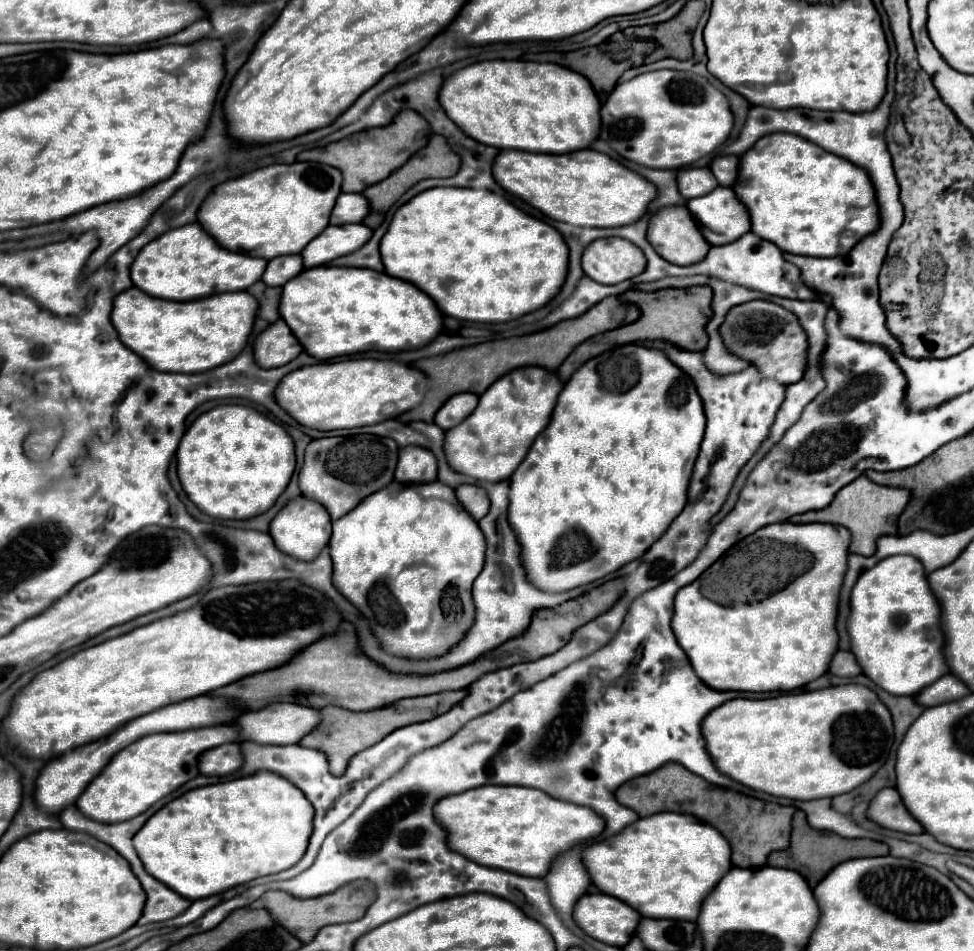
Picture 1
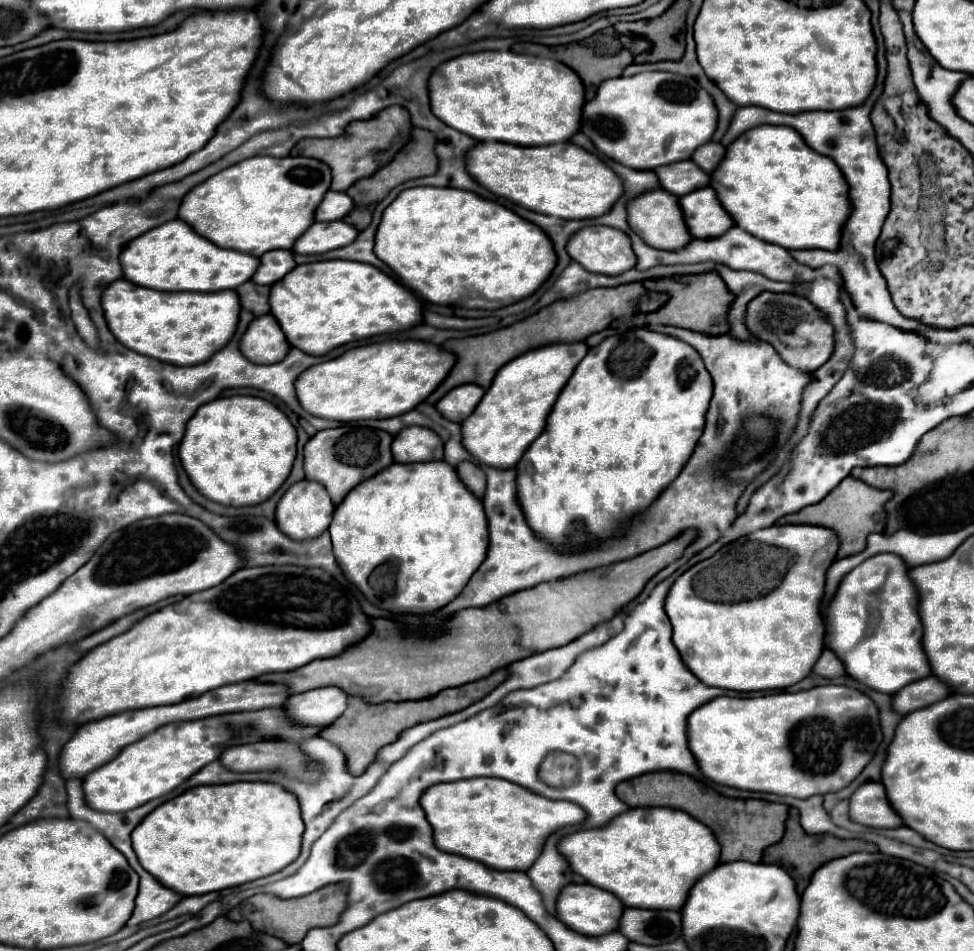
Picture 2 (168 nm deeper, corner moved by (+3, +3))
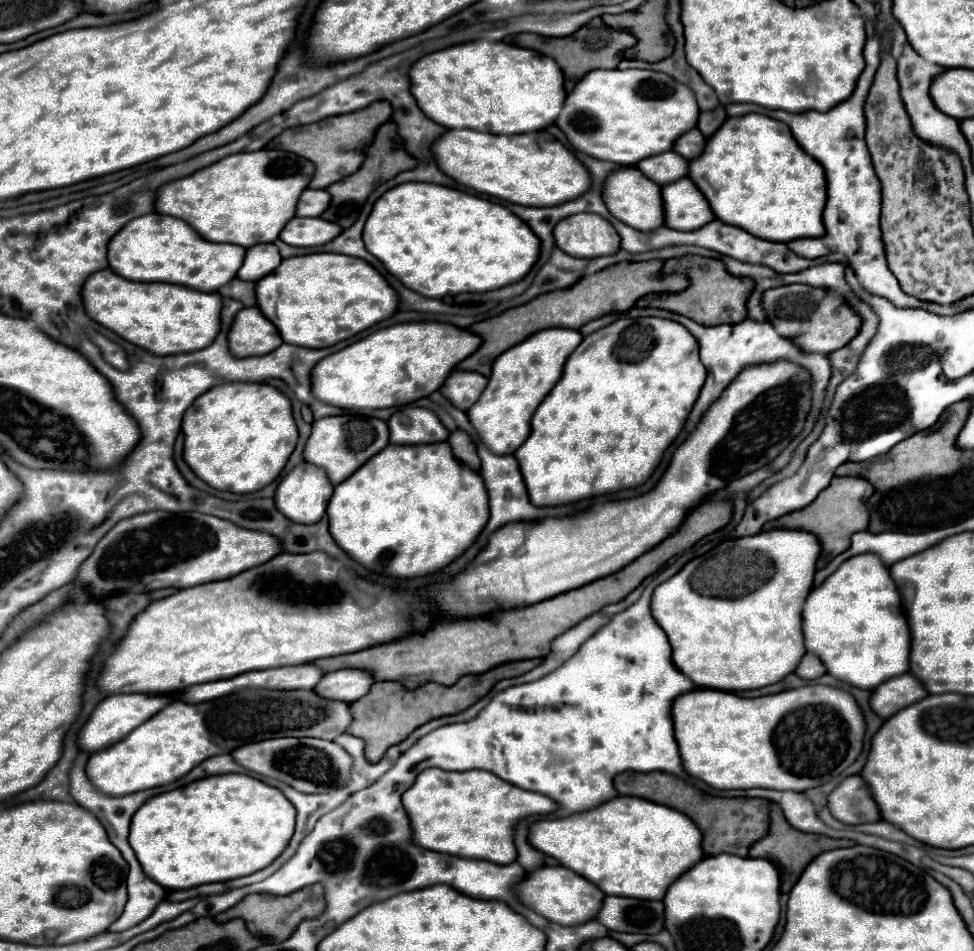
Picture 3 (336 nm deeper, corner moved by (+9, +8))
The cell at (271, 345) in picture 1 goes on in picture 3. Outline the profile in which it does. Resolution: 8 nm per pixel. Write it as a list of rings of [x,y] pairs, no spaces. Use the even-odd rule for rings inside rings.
[[[258,307],[242,309],[228,331],[228,347],[234,357],[266,355],[280,345],[280,333]]]

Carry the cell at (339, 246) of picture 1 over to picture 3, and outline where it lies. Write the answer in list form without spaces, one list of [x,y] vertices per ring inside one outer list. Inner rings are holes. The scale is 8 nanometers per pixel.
[[[292,217],[286,227],[280,231],[280,239],[294,247],[316,247],[324,245],[340,235],[340,227],[336,223],[324,219],[310,219],[310,217]],[[296,219],[296,221],[294,221]],[[308,219],[308,221],[298,221]]]

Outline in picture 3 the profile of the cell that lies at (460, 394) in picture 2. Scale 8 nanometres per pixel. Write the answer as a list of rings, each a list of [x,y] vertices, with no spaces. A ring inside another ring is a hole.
[[[456,369],[446,383],[442,385],[442,395],[452,401],[454,407],[468,411],[480,397],[480,393],[486,389],[488,379],[476,371],[462,371]]]

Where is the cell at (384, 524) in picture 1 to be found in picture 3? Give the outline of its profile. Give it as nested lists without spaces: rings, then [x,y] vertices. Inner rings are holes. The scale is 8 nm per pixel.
[[[448,441],[428,445],[388,445],[384,453],[366,461],[348,481],[334,487],[326,509],[332,537],[358,563],[390,577],[420,577],[434,573],[462,555],[488,521],[488,493],[478,471],[458,461]]]

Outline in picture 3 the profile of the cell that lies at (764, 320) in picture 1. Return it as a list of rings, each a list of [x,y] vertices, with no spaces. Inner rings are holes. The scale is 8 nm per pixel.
[[[784,285],[768,289],[764,293],[764,309],[768,321],[772,321],[774,329],[782,337],[796,339],[796,345],[812,353],[832,353],[836,349],[842,349],[858,335],[858,329],[862,325],[862,317],[848,305],[842,293],[828,289],[826,295],[826,289],[812,285]]]

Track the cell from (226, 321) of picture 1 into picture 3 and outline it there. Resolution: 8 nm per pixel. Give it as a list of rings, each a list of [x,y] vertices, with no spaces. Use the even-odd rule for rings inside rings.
[[[112,269],[92,273],[84,283],[82,303],[88,317],[154,355],[176,355],[204,349],[220,331],[222,297],[218,293],[200,293],[168,283],[134,283],[122,279]]]

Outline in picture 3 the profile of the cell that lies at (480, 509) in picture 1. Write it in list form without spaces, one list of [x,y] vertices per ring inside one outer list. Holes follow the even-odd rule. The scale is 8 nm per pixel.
[[[456,429],[454,433],[450,433],[448,443],[452,445],[454,455],[456,455],[462,463],[470,465],[470,467],[476,469],[476,471],[480,469],[480,457],[478,457],[478,453],[476,453],[476,445],[474,445],[474,441],[470,439],[470,435],[468,435],[466,431]]]

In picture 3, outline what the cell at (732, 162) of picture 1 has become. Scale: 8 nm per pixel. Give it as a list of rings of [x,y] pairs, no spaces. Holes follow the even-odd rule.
[[[690,129],[690,131],[686,131],[684,135],[680,135],[680,137],[676,139],[674,151],[680,153],[684,159],[690,161],[692,157],[698,157],[698,155],[702,153],[704,141],[706,141],[706,137],[704,137],[698,129]]]

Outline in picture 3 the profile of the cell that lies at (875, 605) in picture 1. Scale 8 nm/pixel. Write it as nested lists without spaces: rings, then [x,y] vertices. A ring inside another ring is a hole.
[[[854,555],[844,561],[820,587],[812,587],[802,611],[802,633],[806,651],[816,655],[824,663],[828,675],[848,685],[872,691],[876,689],[876,685],[888,681],[888,677],[896,677],[908,671],[908,623],[902,613],[898,589],[878,555]]]

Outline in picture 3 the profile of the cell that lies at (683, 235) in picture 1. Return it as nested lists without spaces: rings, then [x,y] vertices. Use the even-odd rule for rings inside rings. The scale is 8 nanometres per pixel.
[[[636,167],[614,169],[604,181],[602,197],[604,197],[608,211],[616,219],[624,221],[626,225],[630,225],[634,229],[658,229],[660,225],[664,225],[660,185],[656,185],[654,181],[648,181],[648,177],[644,177],[644,173],[640,173],[640,169],[636,169]]]

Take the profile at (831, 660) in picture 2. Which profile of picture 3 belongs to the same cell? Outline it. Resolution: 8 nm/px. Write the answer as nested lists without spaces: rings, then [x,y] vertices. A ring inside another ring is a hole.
[[[806,653],[802,657],[802,661],[798,663],[794,673],[798,677],[802,677],[802,679],[818,679],[818,677],[822,677],[826,673],[826,669],[824,669],[824,665],[820,665],[818,657],[812,657],[812,653]]]

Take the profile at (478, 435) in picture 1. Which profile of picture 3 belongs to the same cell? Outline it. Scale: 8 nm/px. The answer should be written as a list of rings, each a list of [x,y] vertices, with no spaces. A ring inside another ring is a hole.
[[[552,327],[538,331],[522,343],[504,351],[492,365],[488,387],[480,399],[468,409],[468,417],[478,431],[482,443],[496,455],[514,453],[530,435],[530,419],[542,399],[550,393],[562,375],[562,367],[570,353],[580,345],[582,335],[576,329]]]

